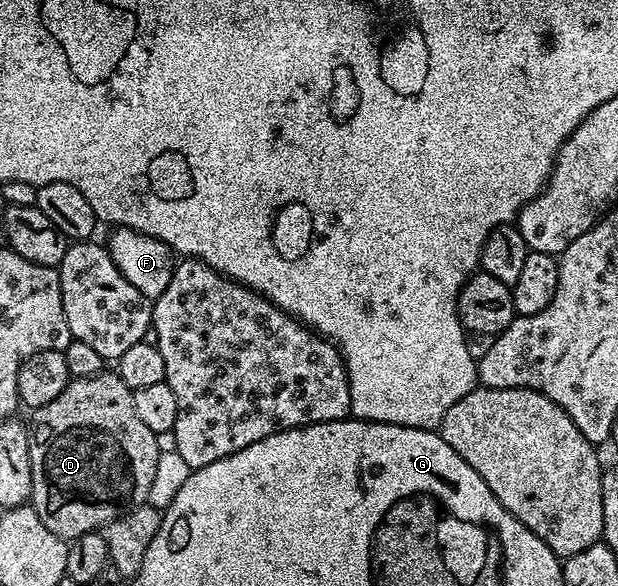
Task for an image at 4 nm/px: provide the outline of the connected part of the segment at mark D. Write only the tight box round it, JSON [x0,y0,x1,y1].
[27,370,159,542]

